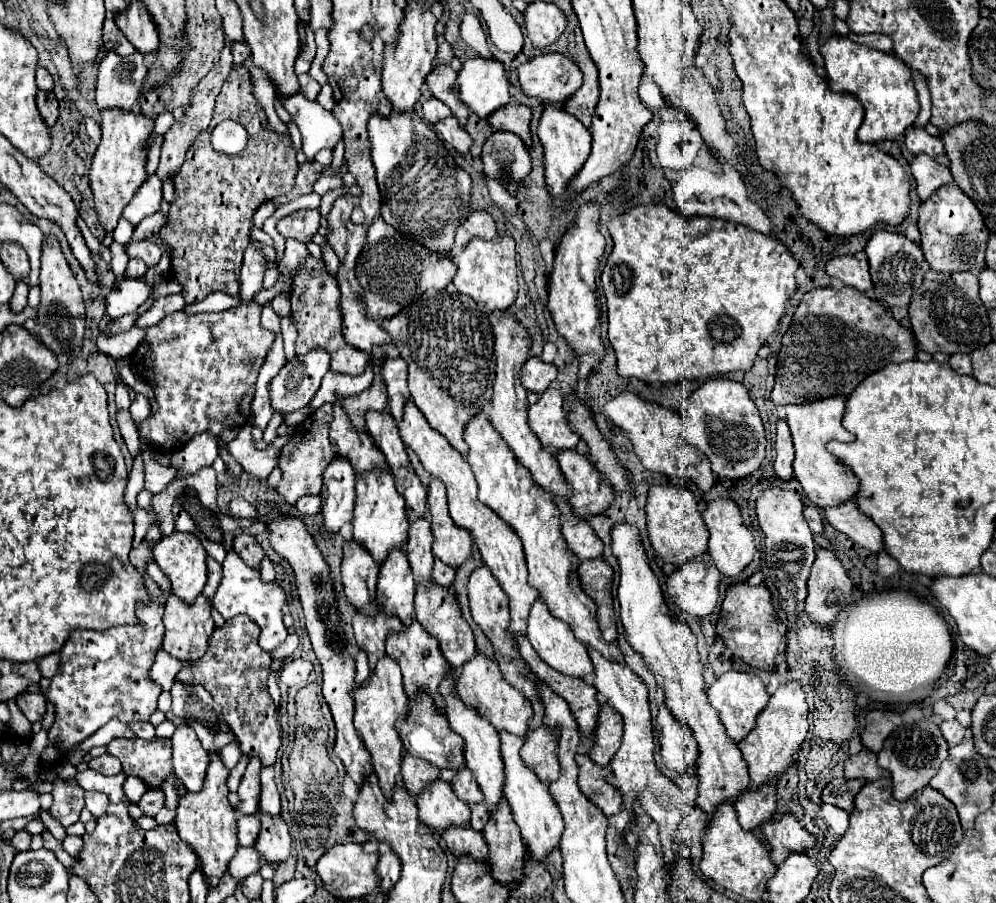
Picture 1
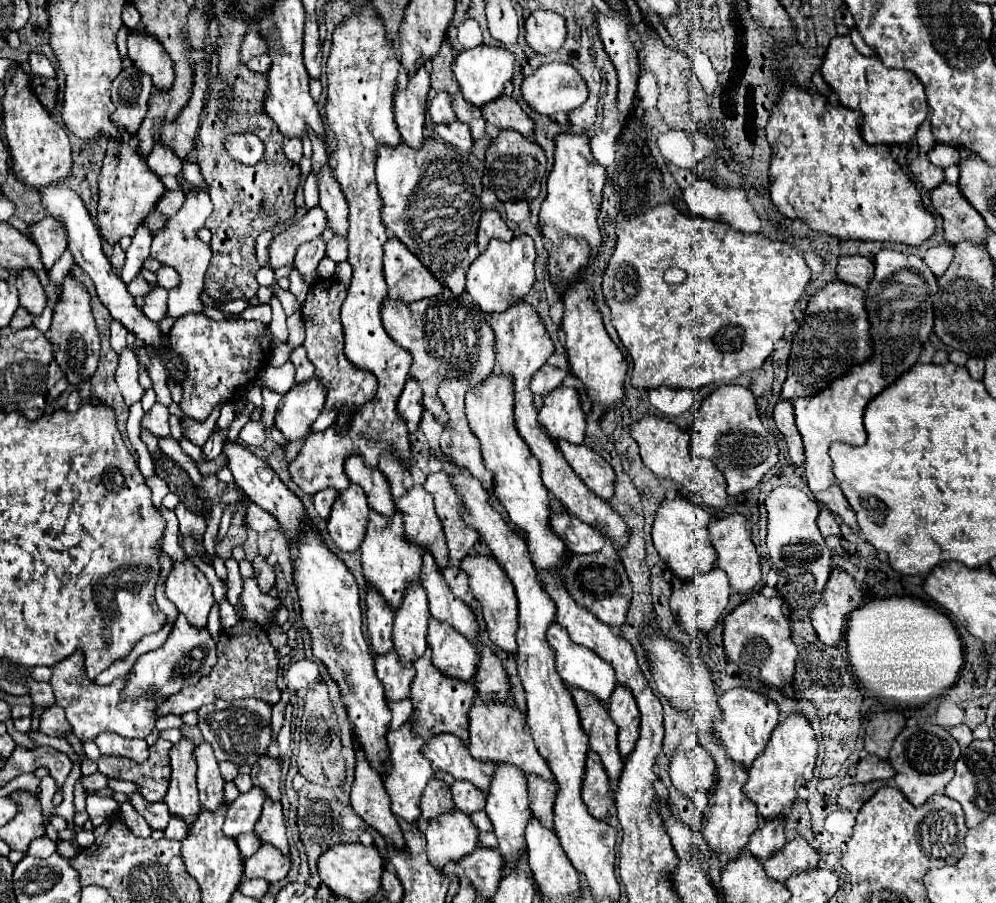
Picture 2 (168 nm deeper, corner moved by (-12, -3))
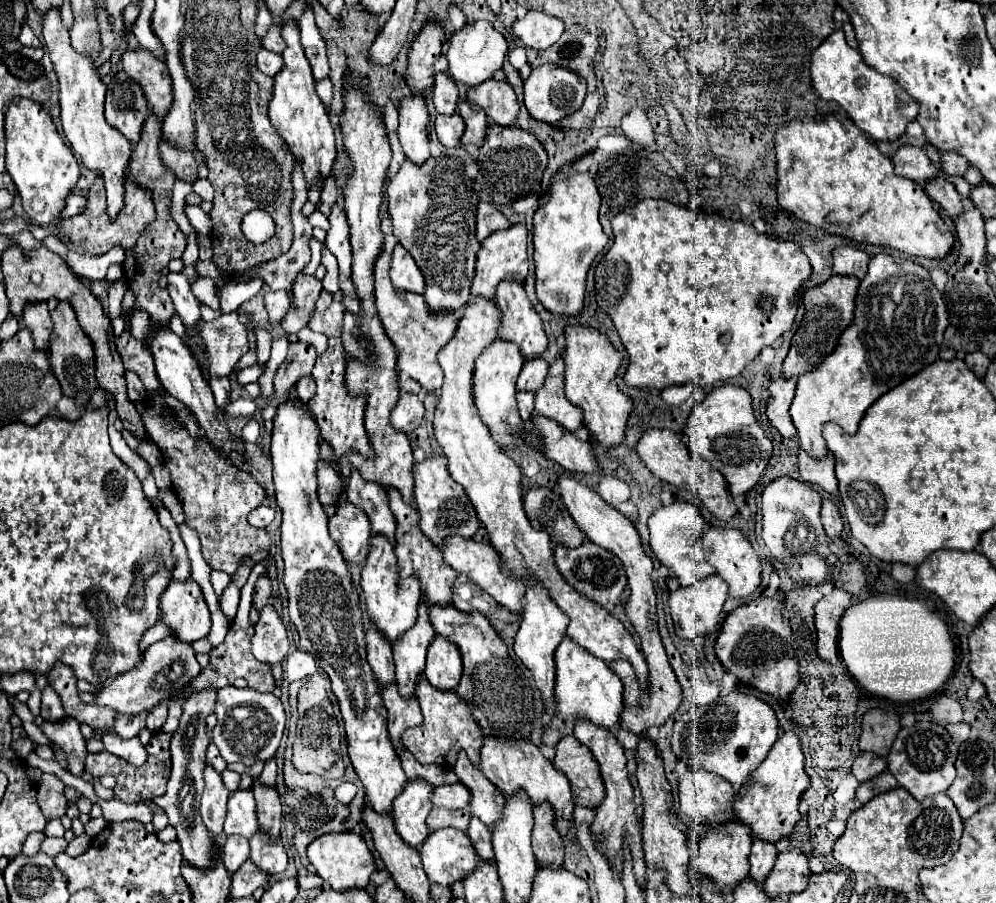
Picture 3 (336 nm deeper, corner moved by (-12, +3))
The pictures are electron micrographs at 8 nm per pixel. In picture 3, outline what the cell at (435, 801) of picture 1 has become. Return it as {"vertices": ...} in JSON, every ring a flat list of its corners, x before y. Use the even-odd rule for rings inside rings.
{"vertices":[[456,829,430,833,420,847,420,857,428,881,440,887,454,887,478,865,478,855,468,835]]}

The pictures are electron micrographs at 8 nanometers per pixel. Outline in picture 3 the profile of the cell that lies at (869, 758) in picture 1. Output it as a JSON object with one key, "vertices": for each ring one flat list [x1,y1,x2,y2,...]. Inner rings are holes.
{"vertices":[[860,753,856,759,854,759,854,765,852,765,852,775,858,779,858,781,866,781,870,777,876,777,878,773,884,773,888,767,888,761,884,757,878,757,874,753]]}

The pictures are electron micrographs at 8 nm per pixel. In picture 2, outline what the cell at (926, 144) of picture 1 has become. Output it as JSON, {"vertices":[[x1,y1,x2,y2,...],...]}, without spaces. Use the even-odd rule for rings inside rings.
{"vertices":[[934,143,934,147,928,153,928,159,938,167,950,167,950,165,958,165,960,153,958,153,958,149,954,145]]}

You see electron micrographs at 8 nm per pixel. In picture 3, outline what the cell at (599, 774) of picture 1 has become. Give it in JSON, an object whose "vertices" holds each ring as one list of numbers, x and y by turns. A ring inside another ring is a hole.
{"vertices":[[564,735,556,745,556,757,552,763,568,777,576,805,590,807,590,809,600,805,600,801,604,797,604,783,602,783,602,777,598,773,598,763,594,763,594,757,586,745,578,743,576,737,572,737,572,735]]}

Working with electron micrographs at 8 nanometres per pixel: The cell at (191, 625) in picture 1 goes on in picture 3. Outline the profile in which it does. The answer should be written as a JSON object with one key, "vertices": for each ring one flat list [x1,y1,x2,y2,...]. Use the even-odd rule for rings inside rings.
{"vertices":[[168,635,164,641,158,641,146,649,142,665,138,665,136,669,132,669,124,675,118,675,110,685,94,691,94,701,102,707,114,709,116,713,138,715,138,713,152,709,154,705,158,705,162,701,168,701,172,693,176,693,178,689,188,685,198,673,200,673,200,665,194,657,192,645,182,643,176,637]]}

